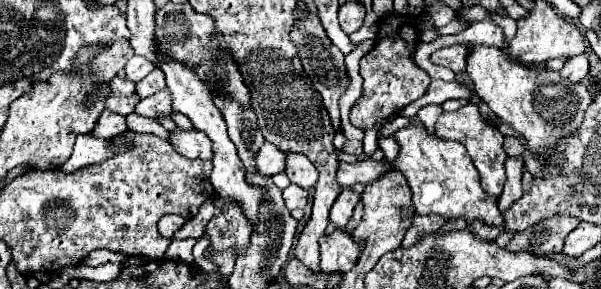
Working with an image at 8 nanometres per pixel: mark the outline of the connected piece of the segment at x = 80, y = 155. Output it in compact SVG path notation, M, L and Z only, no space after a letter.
M84 134L84 136L76 138L76 146L74 146L72 156L62 166L58 166L58 170L70 174L78 168L112 158L116 154L112 144L114 144L112 140L100 140L100 138L94 138L92 134Z

